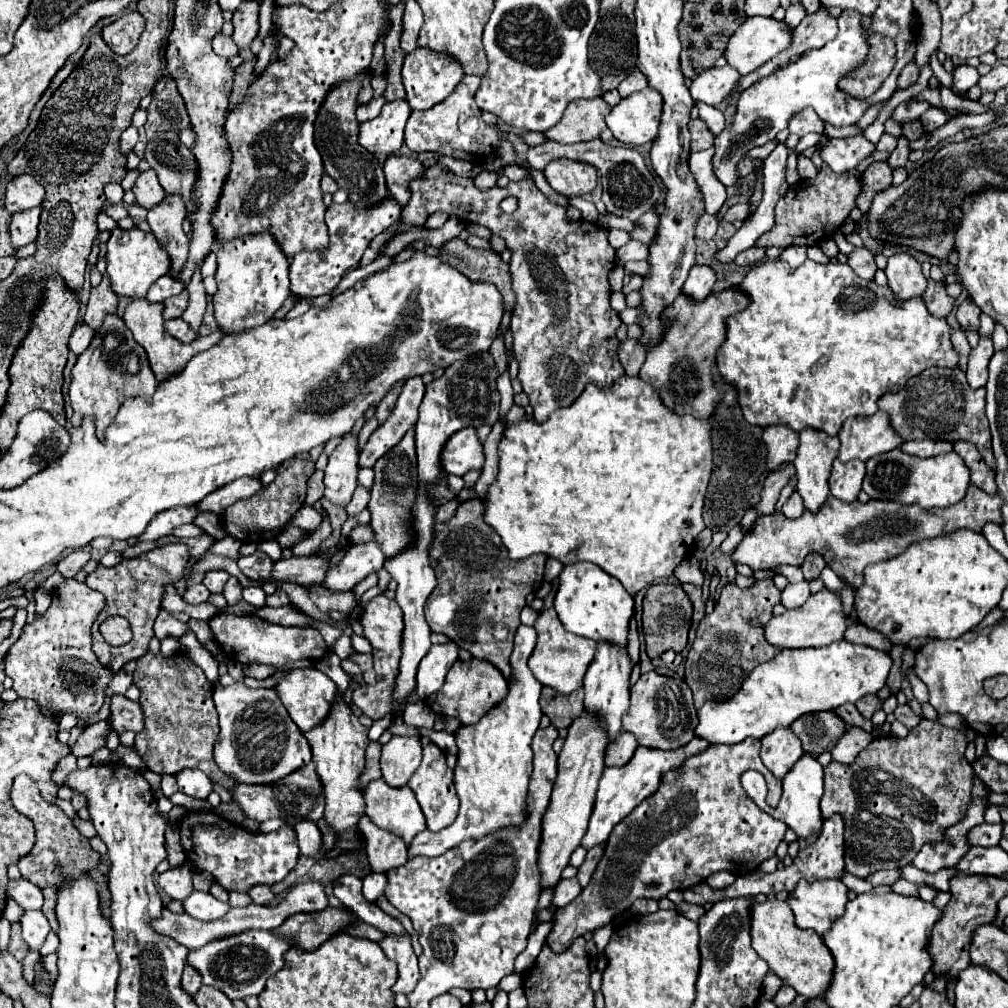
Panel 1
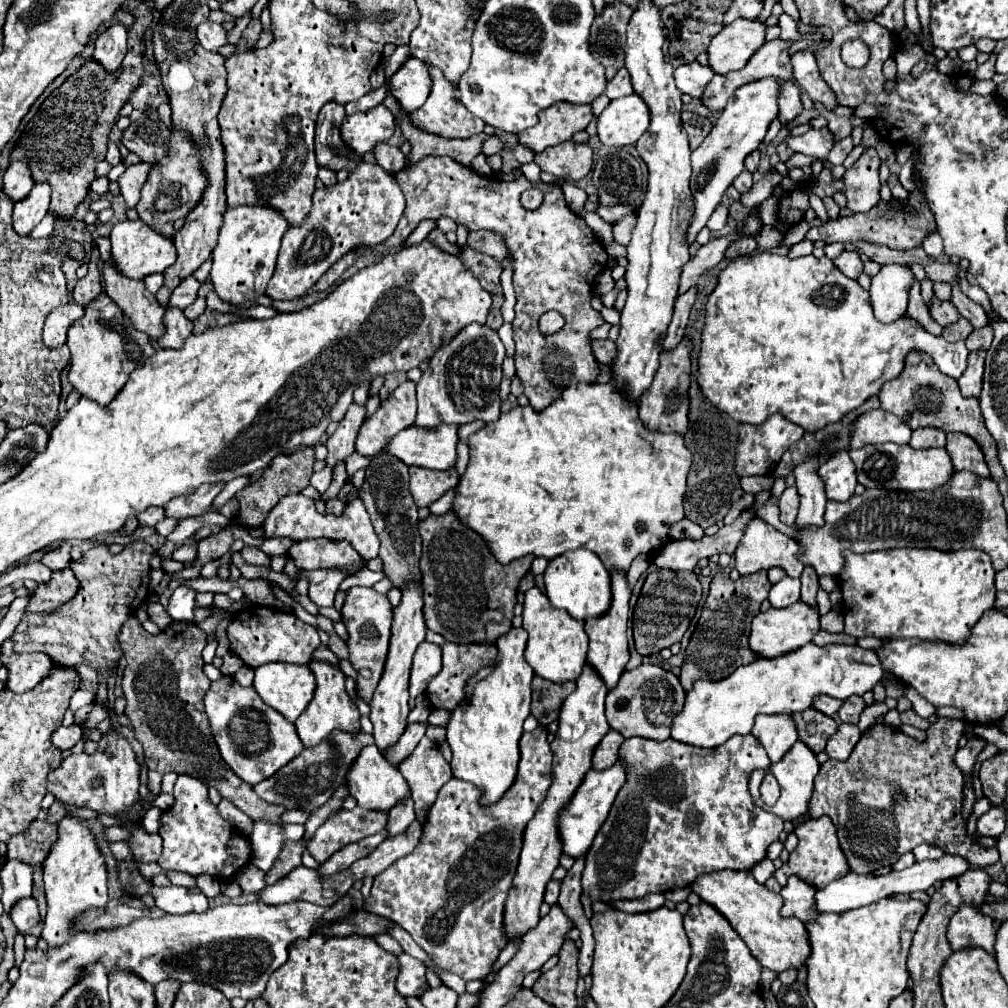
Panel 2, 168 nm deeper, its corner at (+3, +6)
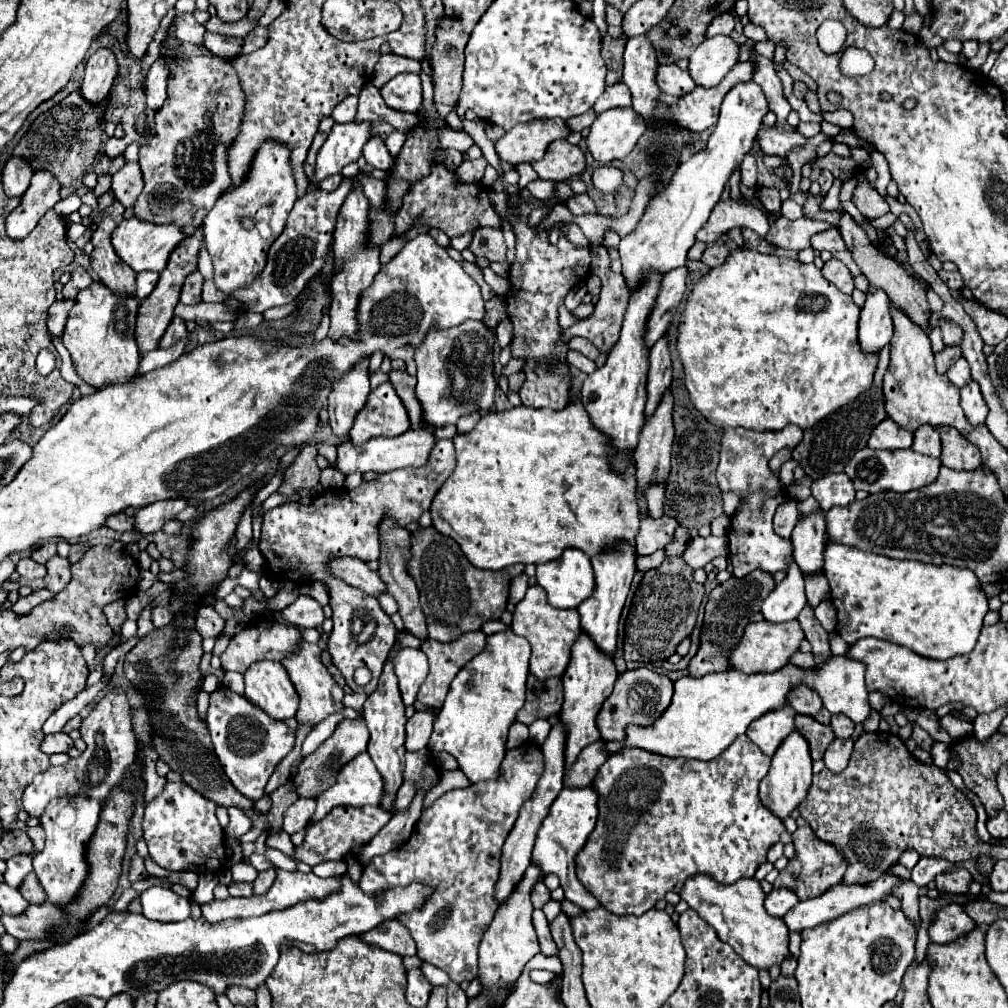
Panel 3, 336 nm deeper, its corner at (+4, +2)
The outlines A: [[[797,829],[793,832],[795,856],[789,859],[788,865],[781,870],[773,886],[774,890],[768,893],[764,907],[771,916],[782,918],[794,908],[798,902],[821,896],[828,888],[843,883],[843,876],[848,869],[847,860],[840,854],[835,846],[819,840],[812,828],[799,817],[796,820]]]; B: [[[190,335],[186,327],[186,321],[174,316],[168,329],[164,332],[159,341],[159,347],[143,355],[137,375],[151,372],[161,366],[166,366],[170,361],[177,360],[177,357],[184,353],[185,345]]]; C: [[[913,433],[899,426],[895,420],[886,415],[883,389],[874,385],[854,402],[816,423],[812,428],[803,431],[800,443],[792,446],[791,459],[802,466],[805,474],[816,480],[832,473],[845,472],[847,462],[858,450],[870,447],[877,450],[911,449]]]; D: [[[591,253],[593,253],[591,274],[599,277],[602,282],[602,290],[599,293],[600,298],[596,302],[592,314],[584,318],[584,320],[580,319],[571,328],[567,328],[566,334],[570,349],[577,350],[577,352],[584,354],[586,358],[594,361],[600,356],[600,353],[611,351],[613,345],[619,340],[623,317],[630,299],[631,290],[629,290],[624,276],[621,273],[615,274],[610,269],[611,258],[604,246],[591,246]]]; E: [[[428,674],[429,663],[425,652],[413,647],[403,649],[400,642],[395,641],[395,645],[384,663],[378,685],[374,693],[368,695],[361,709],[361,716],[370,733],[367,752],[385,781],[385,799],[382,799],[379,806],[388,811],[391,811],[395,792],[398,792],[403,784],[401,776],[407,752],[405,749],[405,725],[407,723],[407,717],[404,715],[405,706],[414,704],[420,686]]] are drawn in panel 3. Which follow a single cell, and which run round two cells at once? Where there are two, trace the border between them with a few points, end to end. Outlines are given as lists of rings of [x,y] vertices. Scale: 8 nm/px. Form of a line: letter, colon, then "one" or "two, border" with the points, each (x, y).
A: two, border (774, 889), (780, 887), (789, 888), (797, 895), (800, 901)
B: two, border (187, 338), (184, 337), (167, 348), (158, 347)
C: two, border (886, 416), (869, 434), (866, 442), (867, 446)
D: two, border (569, 340), (574, 336), (586, 337), (600, 352)
E: two, border (402, 648), (394, 657), (393, 667), (401, 700), (405, 705)

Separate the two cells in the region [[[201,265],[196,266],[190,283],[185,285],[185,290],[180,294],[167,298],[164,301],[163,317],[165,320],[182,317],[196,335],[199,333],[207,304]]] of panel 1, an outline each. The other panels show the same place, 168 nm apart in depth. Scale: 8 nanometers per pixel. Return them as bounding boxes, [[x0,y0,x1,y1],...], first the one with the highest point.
[[181,265,207,335],[163,289,189,320]]

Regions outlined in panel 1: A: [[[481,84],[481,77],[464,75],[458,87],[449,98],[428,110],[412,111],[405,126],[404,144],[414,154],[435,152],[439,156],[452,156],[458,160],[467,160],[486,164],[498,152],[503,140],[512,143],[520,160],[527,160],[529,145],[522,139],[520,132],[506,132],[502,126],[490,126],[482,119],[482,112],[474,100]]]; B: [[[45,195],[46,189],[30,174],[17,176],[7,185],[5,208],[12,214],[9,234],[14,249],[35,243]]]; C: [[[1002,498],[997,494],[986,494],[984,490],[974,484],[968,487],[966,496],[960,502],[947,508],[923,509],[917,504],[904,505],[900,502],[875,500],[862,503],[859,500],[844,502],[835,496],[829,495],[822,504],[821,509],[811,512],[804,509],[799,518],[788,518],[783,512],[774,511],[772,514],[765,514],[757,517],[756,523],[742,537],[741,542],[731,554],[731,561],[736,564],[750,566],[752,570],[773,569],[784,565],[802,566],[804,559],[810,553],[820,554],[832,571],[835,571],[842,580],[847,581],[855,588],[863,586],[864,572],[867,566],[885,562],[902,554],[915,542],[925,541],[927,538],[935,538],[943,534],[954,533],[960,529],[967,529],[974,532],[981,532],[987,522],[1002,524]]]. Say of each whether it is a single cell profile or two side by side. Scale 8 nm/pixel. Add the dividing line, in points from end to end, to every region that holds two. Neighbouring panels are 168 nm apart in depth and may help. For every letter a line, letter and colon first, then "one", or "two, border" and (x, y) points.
A: one
B: two, border (40, 206), (37, 205), (12, 214)
C: one

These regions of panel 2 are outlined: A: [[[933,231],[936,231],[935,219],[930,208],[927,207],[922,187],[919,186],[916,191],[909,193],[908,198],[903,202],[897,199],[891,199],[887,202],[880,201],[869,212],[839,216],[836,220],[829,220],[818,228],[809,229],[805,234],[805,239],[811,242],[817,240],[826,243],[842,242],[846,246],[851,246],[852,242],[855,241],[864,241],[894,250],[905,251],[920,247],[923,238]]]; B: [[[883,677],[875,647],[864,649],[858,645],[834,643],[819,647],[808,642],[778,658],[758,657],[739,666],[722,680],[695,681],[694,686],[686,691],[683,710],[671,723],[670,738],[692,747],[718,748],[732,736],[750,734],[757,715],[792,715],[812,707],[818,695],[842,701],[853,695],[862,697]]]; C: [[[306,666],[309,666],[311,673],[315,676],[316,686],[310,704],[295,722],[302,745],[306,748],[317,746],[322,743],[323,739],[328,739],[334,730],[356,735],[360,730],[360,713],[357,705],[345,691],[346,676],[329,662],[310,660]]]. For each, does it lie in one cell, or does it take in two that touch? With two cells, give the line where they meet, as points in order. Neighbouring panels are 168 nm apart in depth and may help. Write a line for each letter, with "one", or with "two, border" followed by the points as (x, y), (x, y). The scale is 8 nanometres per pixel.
A: one
B: one
C: one

